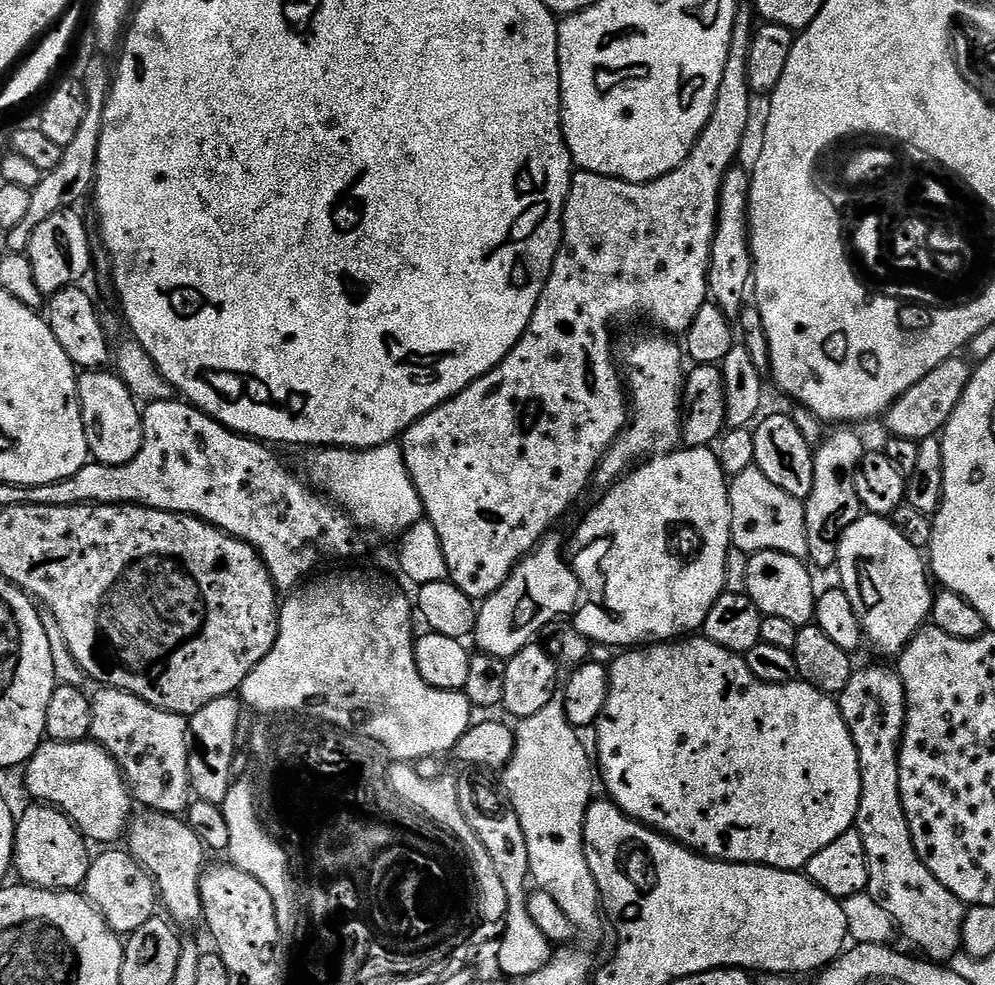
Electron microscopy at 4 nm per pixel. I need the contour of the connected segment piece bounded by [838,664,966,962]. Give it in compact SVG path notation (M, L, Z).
M872 664L869 668L857 667L853 671L850 682L846 682L846 690L838 697L840 713L850 730L850 738L854 738L854 746L858 750L860 763L860 805L856 815L854 830L862 838L862 846L866 846L866 862L868 863L868 886L866 893L878 907L886 912L895 924L895 931L904 935L916 948L921 948L923 955L932 962L948 962L962 948L962 930L966 905L960 901L918 858L914 850L914 842L910 838L910 826L906 822L906 810L902 810L902 794L898 786L898 770L900 769L900 739L904 733L906 722L906 690L895 667L883 668L880 664Z

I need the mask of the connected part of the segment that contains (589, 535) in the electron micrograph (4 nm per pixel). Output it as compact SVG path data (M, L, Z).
M681 447L674 452L653 455L643 462L637 463L635 467L624 473L615 484L607 489L608 492L588 513L584 521L576 528L572 536L572 544L576 548L584 548L588 540L612 540L608 553L604 556L600 568L604 571L604 600L597 604L581 603L574 613L574 627L578 634L582 634L593 645L605 644L608 648L615 650L628 650L633 646L647 646L661 642L672 642L677 638L687 637L689 634L696 634L701 631L706 622L706 614L714 606L716 599L725 591L727 582L727 554L734 547L732 543L732 507L728 490L730 480L720 465L720 457L711 447L689 448Z

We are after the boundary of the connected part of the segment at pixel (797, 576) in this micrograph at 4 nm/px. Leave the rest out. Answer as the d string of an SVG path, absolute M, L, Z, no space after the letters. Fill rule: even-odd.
M754 552L748 557L746 594L764 616L783 618L797 626L813 623L816 614L818 588L812 585L809 565L799 556L781 552Z

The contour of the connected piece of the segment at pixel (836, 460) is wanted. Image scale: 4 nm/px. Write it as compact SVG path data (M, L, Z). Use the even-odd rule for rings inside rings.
M833 427L814 452L814 490L810 490L807 500L803 501L804 525L808 543L807 559L820 568L831 569L835 565L842 534L862 515L856 471L866 454L866 447L863 438L852 428L855 427Z

